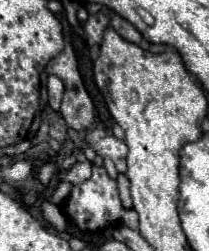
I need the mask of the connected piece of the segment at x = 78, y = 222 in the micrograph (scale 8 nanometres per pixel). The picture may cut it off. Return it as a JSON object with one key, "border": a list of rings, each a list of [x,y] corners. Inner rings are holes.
{"border":[[[92,167],[92,177],[78,183],[78,185],[72,185],[72,191],[70,195],[66,197],[64,205],[62,205],[62,213],[80,229],[80,231],[90,231],[90,233],[96,233],[96,231],[104,231],[106,227],[114,225],[114,227],[130,227],[130,229],[138,229],[138,215],[134,209],[126,209],[120,201],[120,195],[118,195],[118,187],[116,187],[116,181],[106,173],[104,167]]]}

